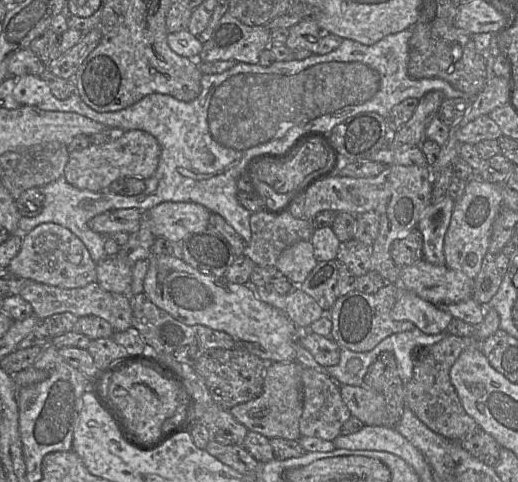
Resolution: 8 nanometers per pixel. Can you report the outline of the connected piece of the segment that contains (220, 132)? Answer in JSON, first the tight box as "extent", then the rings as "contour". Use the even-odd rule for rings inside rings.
{"extent":[19,29,473,263],"contour":[[[405,29],[403,31],[399,31],[393,34],[389,34],[383,37],[381,40],[372,44],[370,46],[363,45],[357,41],[350,40],[350,39],[343,39],[340,45],[332,50],[331,52],[323,55],[313,54],[303,60],[290,60],[290,61],[275,61],[270,66],[264,67],[261,66],[259,63],[257,64],[247,64],[238,62],[232,68],[220,73],[220,74],[202,74],[201,76],[201,91],[199,95],[192,101],[184,102],[180,101],[170,95],[161,94],[161,93],[152,93],[144,96],[141,100],[134,103],[133,105],[126,107],[121,110],[113,111],[113,112],[98,112],[89,107],[79,96],[77,92],[74,92],[71,96],[66,99],[58,99],[52,94],[38,103],[38,107],[42,110],[49,110],[49,111],[62,111],[62,112],[75,112],[80,115],[86,116],[94,121],[102,123],[106,127],[118,131],[129,131],[129,130],[143,130],[151,135],[153,135],[160,147],[161,147],[161,154],[159,158],[158,167],[153,174],[152,177],[145,180],[146,182],[146,189],[139,195],[136,196],[124,196],[121,194],[114,194],[109,192],[108,190],[100,191],[100,192],[92,192],[88,190],[80,190],[71,184],[69,184],[64,176],[60,177],[58,180],[49,183],[48,185],[42,187],[42,192],[45,195],[44,207],[42,212],[36,217],[24,217],[21,216],[19,220],[19,232],[21,234],[28,233],[32,231],[34,228],[41,224],[46,223],[54,223],[60,225],[68,230],[70,230],[75,236],[77,236],[87,248],[91,259],[97,263],[105,256],[104,251],[104,241],[105,236],[98,234],[92,231],[89,227],[89,221],[94,218],[95,216],[101,215],[103,213],[118,210],[118,209],[129,209],[129,208],[136,208],[140,211],[148,212],[153,207],[164,203],[164,202],[184,202],[184,203],[196,203],[204,206],[207,208],[211,213],[215,213],[223,217],[231,226],[232,228],[242,237],[245,243],[248,243],[251,239],[251,229],[250,229],[250,217],[252,212],[244,208],[237,199],[238,187],[237,181],[239,177],[245,172],[246,174],[249,172],[251,164],[256,160],[258,157],[271,154],[271,155],[281,155],[286,153],[291,149],[294,145],[295,141],[306,131],[308,130],[319,130],[330,133],[330,131],[341,122],[345,121],[346,119],[353,117],[357,114],[362,112],[375,112],[382,117],[386,117],[392,108],[397,104],[401,103],[407,98],[415,98],[420,100],[425,94],[430,91],[441,91],[445,98],[465,98],[468,101],[471,101],[473,98],[468,97],[465,93],[461,92],[460,90],[454,88],[450,83],[445,80],[433,78],[433,79],[413,79],[408,75],[408,62],[409,62],[409,46],[408,42],[412,36],[411,29]]]}

